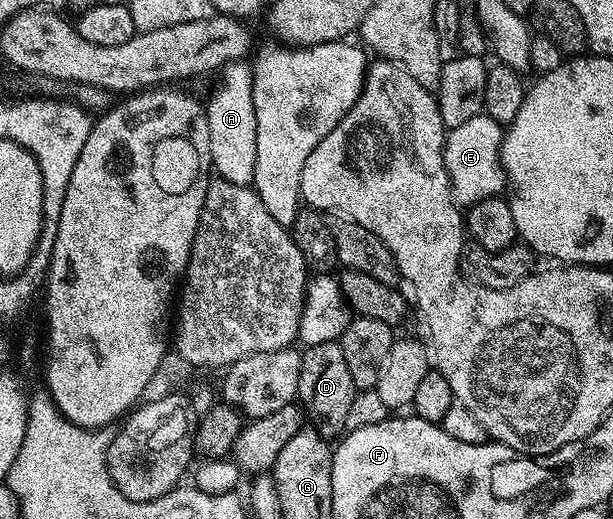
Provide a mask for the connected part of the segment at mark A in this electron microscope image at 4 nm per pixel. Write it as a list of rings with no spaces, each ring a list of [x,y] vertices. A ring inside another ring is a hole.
[[[234,62],[220,69],[217,78],[217,89],[205,104],[211,168],[220,179],[249,186],[255,174],[255,102],[251,102],[253,69],[248,63]]]

